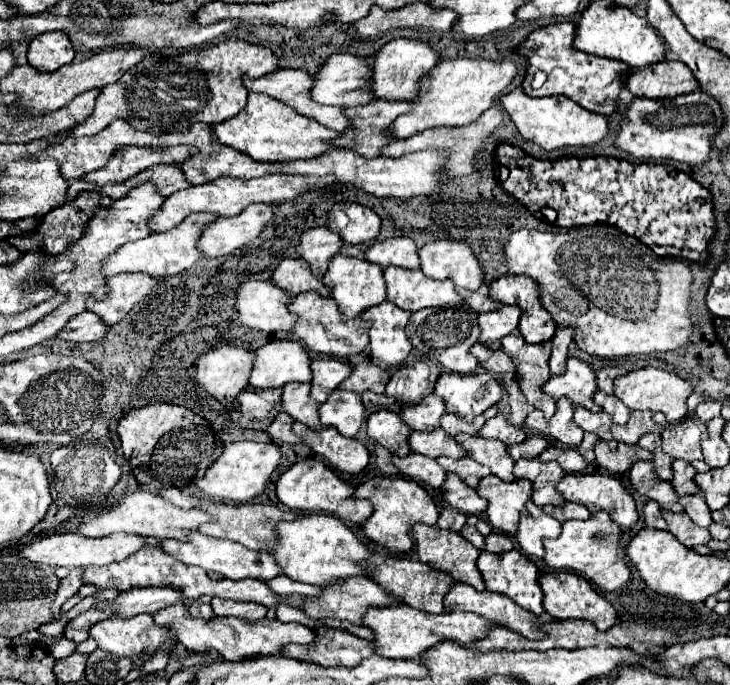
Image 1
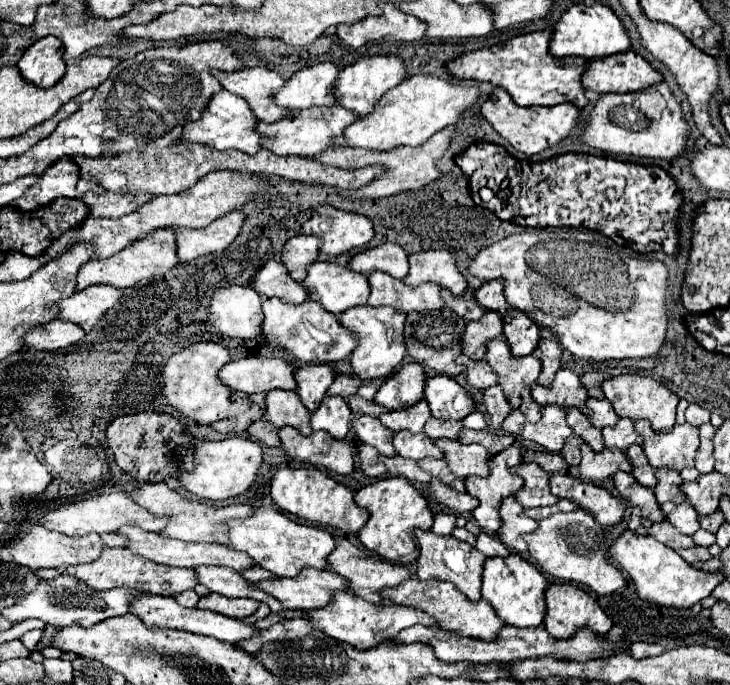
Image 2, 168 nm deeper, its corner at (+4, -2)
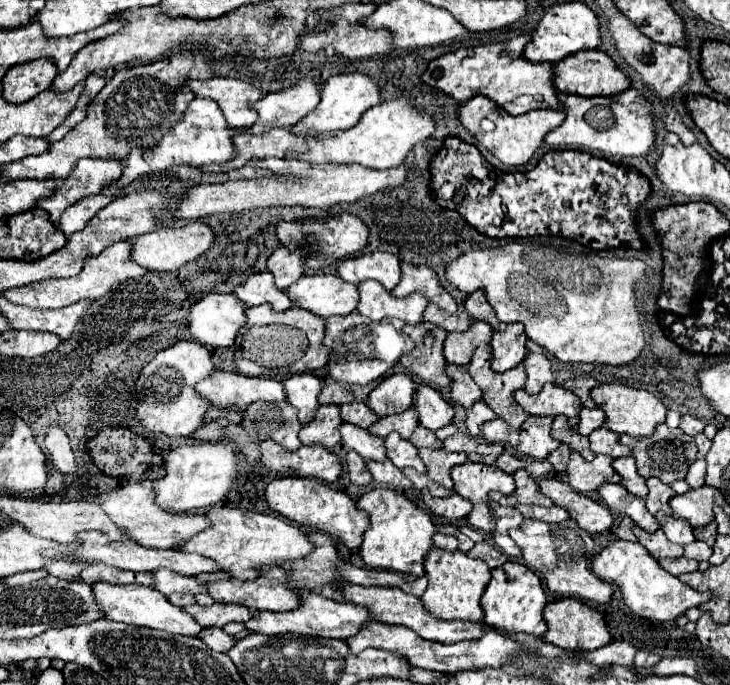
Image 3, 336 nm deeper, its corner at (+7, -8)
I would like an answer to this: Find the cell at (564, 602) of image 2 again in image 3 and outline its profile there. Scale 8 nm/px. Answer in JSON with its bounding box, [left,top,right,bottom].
[543,597,611,651]

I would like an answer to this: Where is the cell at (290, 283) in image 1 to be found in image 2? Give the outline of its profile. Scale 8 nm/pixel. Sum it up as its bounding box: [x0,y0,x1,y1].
[252,261,308,303]

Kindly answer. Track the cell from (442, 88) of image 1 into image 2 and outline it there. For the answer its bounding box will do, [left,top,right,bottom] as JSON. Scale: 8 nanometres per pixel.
[332,75,478,151]

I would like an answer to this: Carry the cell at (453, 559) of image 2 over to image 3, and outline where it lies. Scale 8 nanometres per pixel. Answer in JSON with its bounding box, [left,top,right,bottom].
[421,547,491,621]

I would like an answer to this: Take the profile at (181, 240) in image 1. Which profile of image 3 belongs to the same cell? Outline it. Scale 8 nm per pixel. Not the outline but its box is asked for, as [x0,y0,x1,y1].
[3,241,149,309]

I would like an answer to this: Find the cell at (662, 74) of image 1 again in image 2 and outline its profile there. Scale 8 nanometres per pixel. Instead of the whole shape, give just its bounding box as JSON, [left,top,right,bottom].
[582,49,662,93]

